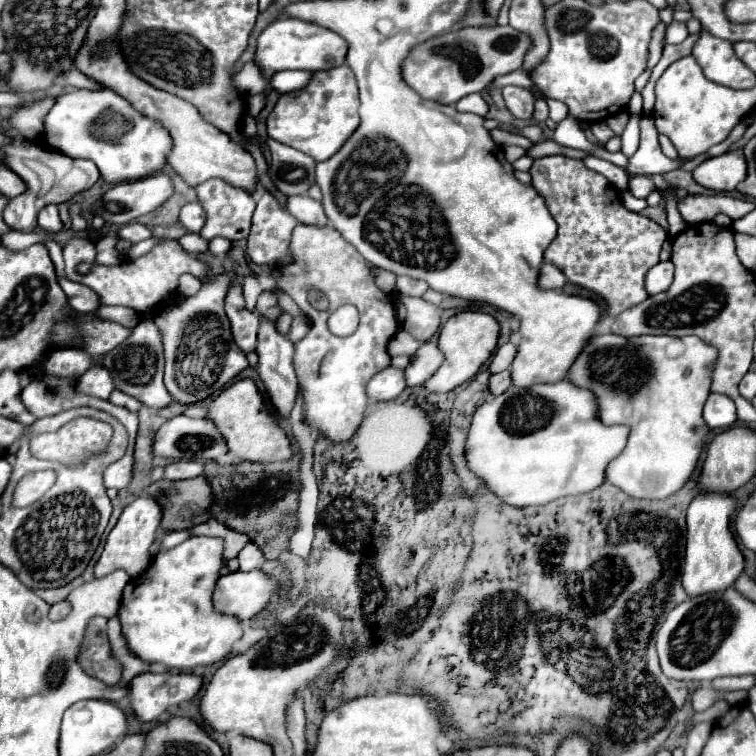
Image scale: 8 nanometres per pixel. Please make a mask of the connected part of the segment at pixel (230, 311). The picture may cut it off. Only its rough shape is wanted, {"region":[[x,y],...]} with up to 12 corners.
{"region":[[239,282],[225,298],[235,344],[253,352],[259,318],[245,308]]}

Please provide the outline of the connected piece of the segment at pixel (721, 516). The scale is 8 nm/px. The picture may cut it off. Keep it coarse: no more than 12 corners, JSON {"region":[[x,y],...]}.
{"region":[[699,494],[687,510],[687,596],[743,572],[729,530],[735,500]]}

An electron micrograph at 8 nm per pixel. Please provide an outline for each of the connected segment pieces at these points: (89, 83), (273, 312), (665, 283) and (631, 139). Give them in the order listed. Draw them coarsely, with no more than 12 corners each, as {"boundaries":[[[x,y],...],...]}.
{"boundaries":[[[83,72],[63,74],[65,82],[75,88],[101,90],[101,84]],[[263,292],[257,300],[259,318],[277,320],[281,310],[273,292]],[[673,262],[655,264],[645,278],[649,294],[673,282]],[[631,116],[625,132],[621,152],[631,158],[639,148],[639,120]]]}

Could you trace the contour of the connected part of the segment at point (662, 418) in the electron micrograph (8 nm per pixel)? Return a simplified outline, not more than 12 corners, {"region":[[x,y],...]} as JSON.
{"region":[[601,334],[567,372],[629,428],[605,480],[675,494],[709,428],[717,350]]}

